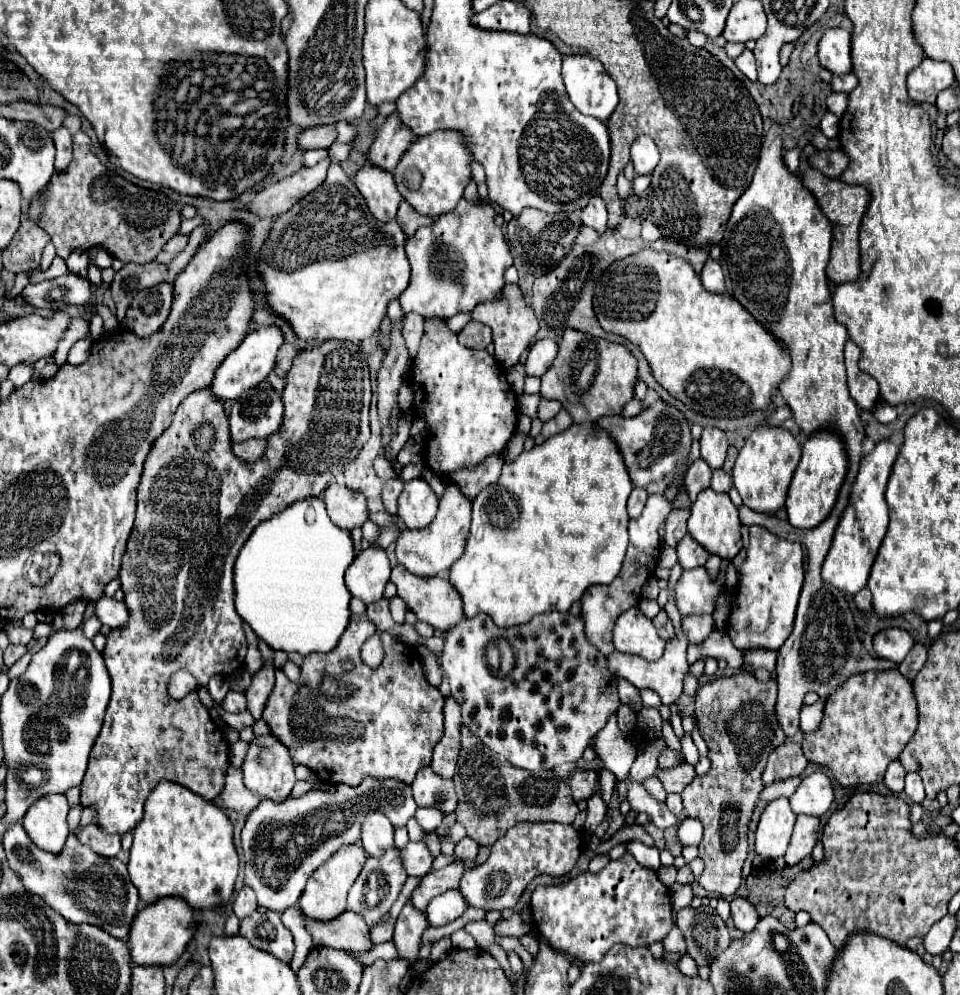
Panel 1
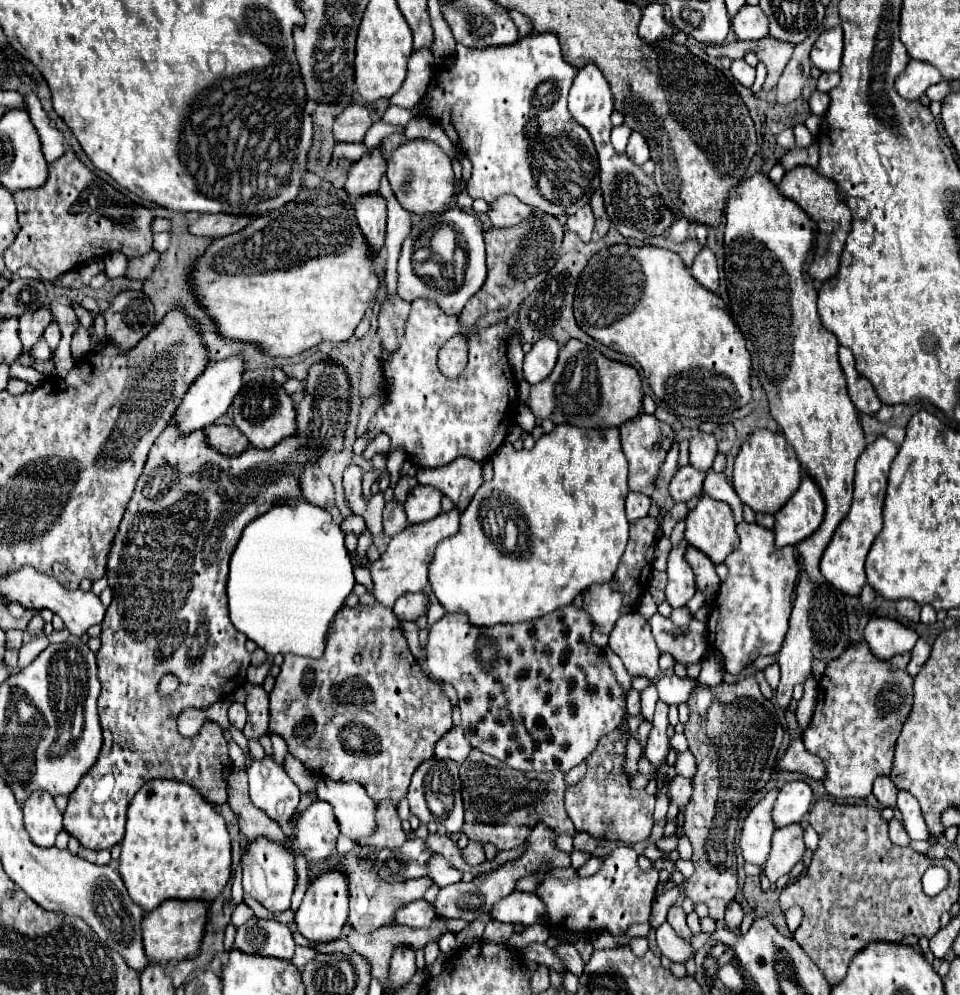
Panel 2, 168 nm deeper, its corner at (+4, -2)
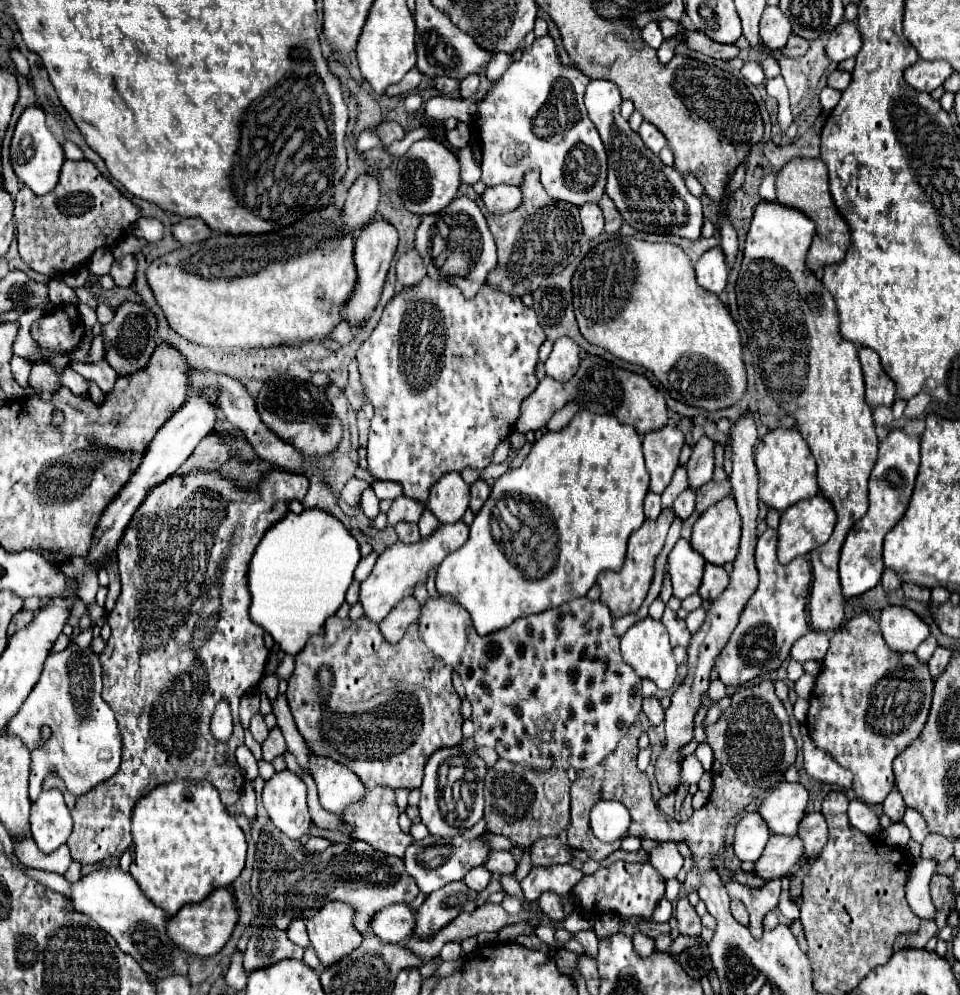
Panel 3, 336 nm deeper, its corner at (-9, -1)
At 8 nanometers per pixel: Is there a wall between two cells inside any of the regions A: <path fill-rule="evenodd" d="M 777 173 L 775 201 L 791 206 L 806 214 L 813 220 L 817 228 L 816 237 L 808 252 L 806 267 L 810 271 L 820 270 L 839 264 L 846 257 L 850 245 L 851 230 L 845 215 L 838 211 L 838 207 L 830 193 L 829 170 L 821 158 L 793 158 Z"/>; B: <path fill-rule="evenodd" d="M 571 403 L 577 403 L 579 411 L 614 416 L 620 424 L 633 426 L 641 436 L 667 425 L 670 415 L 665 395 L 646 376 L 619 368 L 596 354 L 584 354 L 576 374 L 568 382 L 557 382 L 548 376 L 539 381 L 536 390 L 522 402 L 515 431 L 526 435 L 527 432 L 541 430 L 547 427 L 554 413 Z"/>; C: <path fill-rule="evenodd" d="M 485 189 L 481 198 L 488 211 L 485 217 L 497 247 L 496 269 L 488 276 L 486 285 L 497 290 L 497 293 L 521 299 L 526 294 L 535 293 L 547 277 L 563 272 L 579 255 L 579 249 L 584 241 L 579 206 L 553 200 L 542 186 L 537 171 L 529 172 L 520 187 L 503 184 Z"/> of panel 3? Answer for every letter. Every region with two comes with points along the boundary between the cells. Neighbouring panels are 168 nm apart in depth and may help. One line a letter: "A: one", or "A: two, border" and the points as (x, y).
A: one
B: one
C: two, border (520, 187), (522, 200), (516, 209), (506, 213), (488, 213)

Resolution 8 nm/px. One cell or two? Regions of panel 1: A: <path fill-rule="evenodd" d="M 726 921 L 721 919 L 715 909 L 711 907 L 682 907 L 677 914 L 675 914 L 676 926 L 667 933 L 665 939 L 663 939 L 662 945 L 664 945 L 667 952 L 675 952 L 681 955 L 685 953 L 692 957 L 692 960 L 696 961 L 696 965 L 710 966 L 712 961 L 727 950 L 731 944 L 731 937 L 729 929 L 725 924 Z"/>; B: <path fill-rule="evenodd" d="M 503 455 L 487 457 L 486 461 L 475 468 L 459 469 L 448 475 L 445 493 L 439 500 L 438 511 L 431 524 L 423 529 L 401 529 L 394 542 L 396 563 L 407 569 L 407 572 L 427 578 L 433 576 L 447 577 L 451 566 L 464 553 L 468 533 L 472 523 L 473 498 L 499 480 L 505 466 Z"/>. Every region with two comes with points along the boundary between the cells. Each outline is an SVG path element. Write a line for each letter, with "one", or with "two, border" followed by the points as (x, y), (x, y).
A: two, border (676, 926), (685, 941), (686, 952)
B: two, border (447, 481), (453, 481), (465, 495), (472, 499)

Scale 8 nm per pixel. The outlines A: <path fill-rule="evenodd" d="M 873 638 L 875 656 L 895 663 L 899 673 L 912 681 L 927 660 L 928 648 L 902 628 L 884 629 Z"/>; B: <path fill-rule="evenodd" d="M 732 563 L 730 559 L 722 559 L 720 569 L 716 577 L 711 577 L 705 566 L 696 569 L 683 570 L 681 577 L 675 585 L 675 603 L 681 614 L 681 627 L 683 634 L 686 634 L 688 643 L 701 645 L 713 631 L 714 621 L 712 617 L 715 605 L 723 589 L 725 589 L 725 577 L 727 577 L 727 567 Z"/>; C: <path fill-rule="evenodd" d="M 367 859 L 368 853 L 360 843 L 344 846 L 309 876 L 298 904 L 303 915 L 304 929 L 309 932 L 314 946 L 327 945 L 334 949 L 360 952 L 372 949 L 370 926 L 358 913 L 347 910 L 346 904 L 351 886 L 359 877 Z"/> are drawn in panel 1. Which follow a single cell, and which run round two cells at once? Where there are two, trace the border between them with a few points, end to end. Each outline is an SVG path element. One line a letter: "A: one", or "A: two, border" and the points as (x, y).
A: two, border (917, 640), (910, 647), (898, 666)
B: two, border (711, 615), (686, 614), (682, 617)
C: two, border (346, 910), (329, 920), (312, 919), (303, 915)

